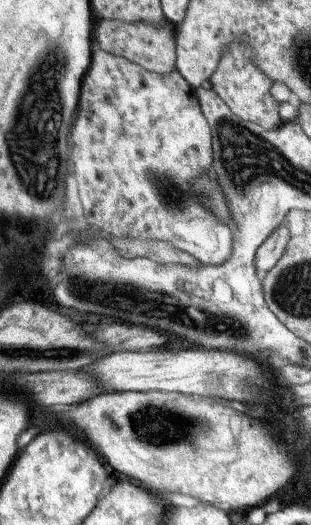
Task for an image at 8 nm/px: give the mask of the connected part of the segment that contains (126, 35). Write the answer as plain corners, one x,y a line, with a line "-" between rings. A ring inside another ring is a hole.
100,19
93,30
92,40
96,41
98,47
104,52
121,56
146,70
158,74
168,74
172,71
175,59
175,37
174,26
166,20
160,26
152,26
146,22
126,22
107,21

